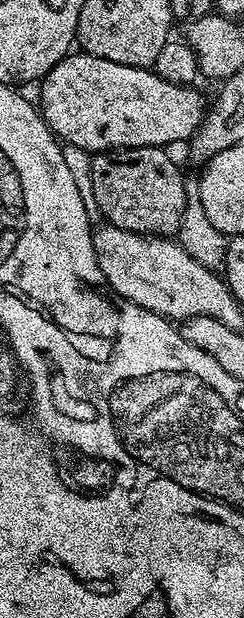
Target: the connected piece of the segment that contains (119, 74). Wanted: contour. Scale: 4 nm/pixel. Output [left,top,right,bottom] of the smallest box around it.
[40,50,208,154]

